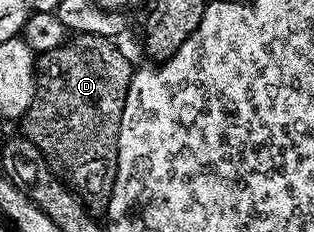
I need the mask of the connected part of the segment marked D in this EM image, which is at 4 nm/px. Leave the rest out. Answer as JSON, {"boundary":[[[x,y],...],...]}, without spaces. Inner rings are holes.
{"boundary":[[[78,33],[67,43],[59,45],[54,51],[39,54],[36,98],[22,118],[22,124],[24,124],[24,129],[22,129],[23,136],[28,137],[30,143],[34,143],[34,147],[38,147],[42,151],[42,155],[46,159],[48,166],[55,171],[56,176],[59,177],[72,192],[78,195],[80,202],[84,204],[85,207],[88,208],[89,213],[93,215],[107,214],[110,195],[114,191],[114,179],[118,171],[118,131],[122,123],[122,107],[126,107],[126,95],[128,94],[128,88],[132,82],[132,74],[134,72],[134,64],[132,65],[131,59],[115,44],[117,44],[117,42],[111,37],[99,37],[96,34]]]}

